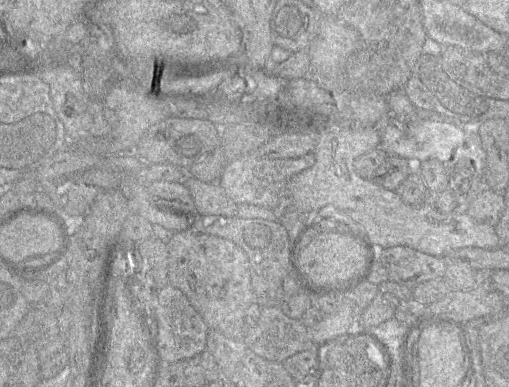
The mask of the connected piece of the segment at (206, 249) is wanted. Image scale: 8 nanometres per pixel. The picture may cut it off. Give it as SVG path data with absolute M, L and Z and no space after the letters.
M186 230L175 232L167 249L169 284L186 295L209 330L244 341L248 329L246 311L257 302L251 284L250 263L243 249L231 240Z

